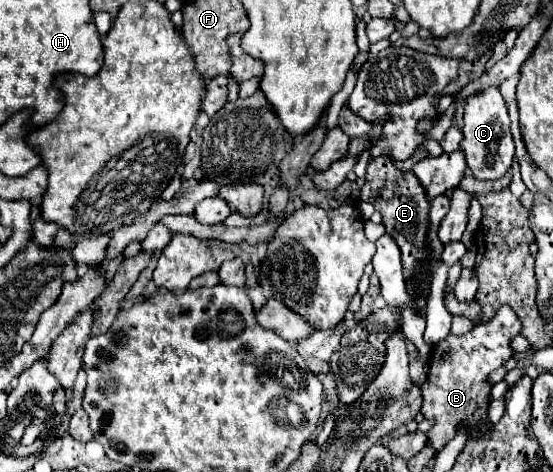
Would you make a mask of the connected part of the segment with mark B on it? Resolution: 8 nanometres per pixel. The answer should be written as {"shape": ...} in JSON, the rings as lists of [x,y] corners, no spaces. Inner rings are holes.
{"shape":[[[501,307],[491,321],[479,323],[465,335],[449,335],[439,349],[433,349],[433,359],[429,359],[429,377],[421,385],[423,407],[421,413],[427,419],[435,419],[435,427],[427,433],[427,443],[437,451],[455,435],[455,429],[465,423],[469,437],[481,437],[491,427],[487,425],[487,407],[489,407],[489,391],[487,375],[501,367],[511,357],[509,339],[513,339],[521,331],[519,319],[513,315],[509,307]]]}

